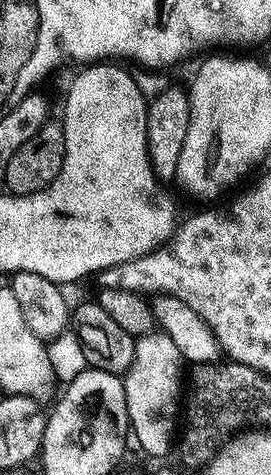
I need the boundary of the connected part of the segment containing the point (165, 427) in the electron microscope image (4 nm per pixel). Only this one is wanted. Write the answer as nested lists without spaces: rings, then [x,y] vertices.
[[[154,329],[135,339],[135,357],[125,370],[123,382],[127,397],[129,430],[132,438],[149,455],[165,455],[175,447],[179,408],[183,403],[183,360],[175,341]]]

